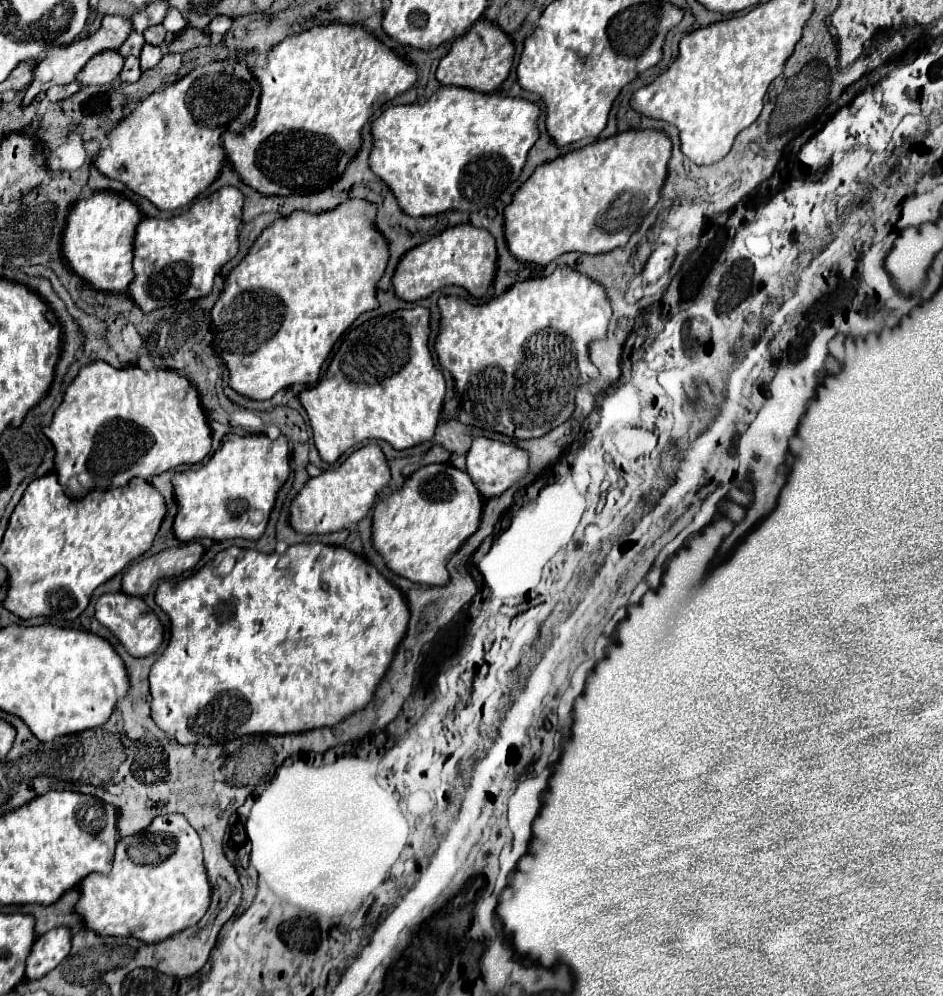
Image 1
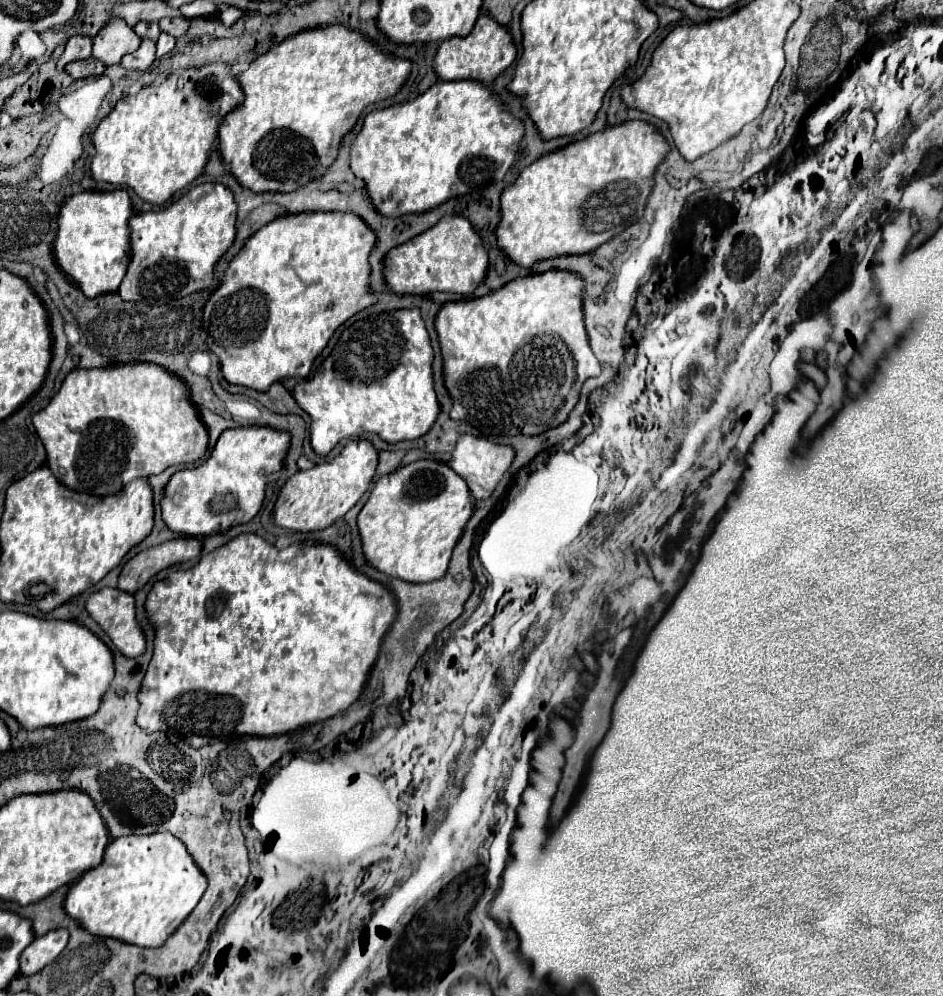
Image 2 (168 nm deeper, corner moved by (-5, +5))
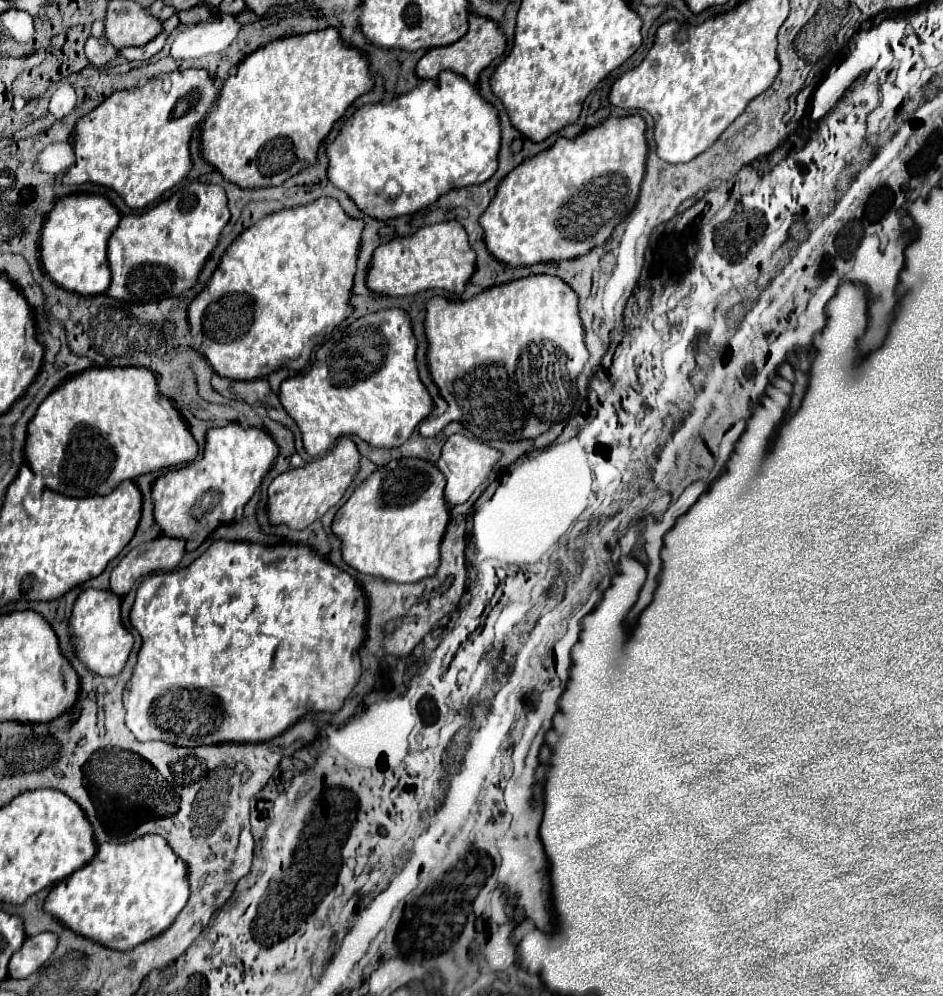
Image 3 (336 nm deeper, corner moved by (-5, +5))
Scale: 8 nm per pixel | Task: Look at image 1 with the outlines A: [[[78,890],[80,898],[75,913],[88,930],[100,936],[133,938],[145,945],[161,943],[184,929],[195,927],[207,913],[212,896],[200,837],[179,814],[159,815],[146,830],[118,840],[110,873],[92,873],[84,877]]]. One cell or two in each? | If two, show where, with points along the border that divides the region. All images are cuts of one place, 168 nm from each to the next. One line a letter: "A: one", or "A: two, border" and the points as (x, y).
A: one

